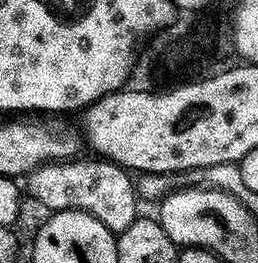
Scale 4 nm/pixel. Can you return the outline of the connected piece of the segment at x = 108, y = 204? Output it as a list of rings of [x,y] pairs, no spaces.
[[[70,159],[66,162],[53,162],[31,171],[25,180],[25,190],[49,212],[56,210],[79,210],[101,220],[109,230],[118,234],[129,228],[139,216],[139,197],[135,191],[132,175],[122,166],[106,159]]]

